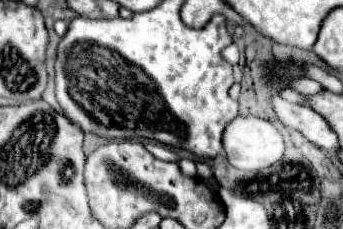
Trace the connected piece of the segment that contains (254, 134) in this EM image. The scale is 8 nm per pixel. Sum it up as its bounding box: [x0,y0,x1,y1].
[222,116,284,172]

